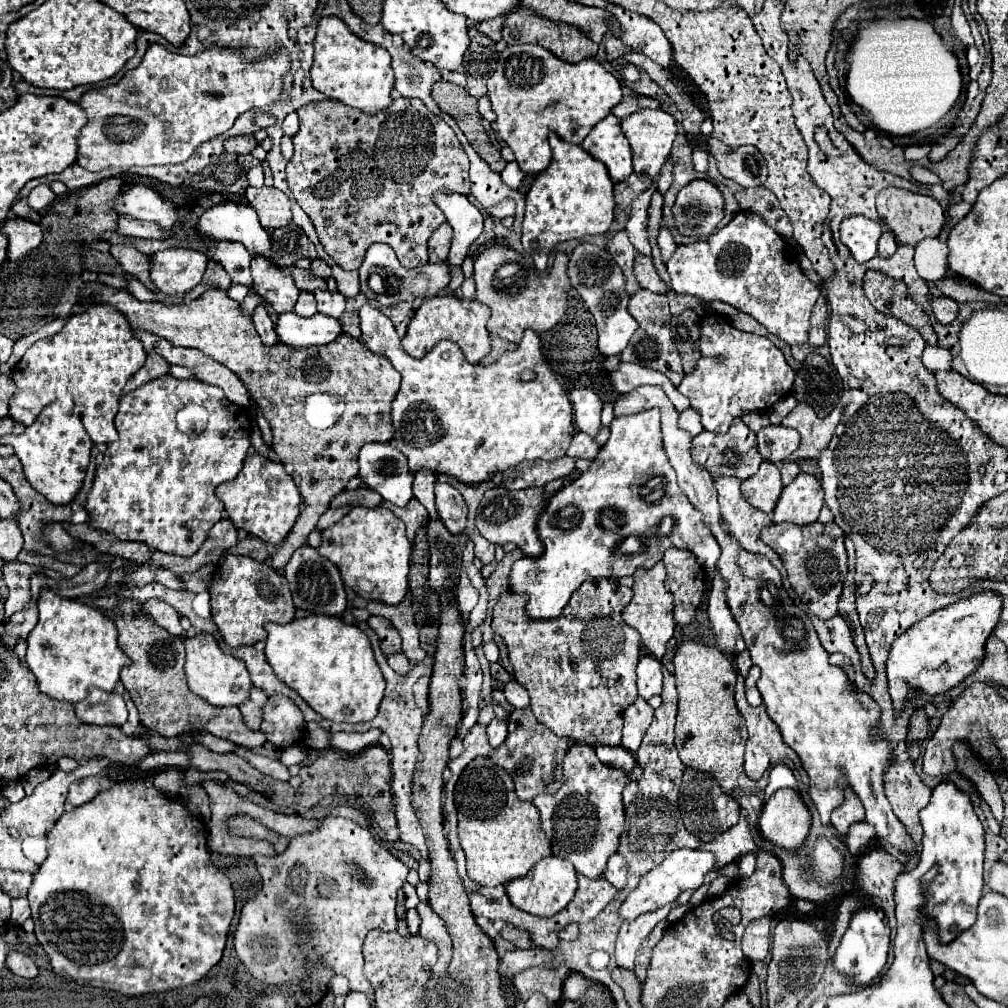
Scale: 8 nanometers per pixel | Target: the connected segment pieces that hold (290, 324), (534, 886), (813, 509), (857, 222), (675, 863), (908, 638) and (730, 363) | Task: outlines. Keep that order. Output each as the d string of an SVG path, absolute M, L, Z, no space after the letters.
M286 312L280 314L276 332L280 342L294 348L306 348L332 342L338 334L342 334L342 324L338 318L320 312L312 318L302 318L296 312Z
M548 856L548 858L540 860L526 876L506 882L504 888L506 888L510 902L516 908L520 908L528 914L534 914L534 916L548 918L548 916L558 914L562 908L566 908L572 902L574 892L576 892L576 870L570 862L556 858L556 856Z
M798 474L794 482L784 486L780 500L774 508L774 522L790 522L806 526L818 520L820 508L824 506L824 492L820 482L812 474Z
M850 216L840 224L840 240L858 262L868 262L876 256L880 236L882 224L866 216Z
M680 848L680 850L672 852L658 868L654 868L652 872L648 872L646 876L640 878L640 884L622 902L620 916L624 920L634 920L634 916L640 916L642 912L658 910L666 904L672 904L678 898L678 894L682 894L684 890L700 888L704 882L704 876L714 868L716 868L716 858L712 852L690 850L690 848Z
M980 592L926 616L892 642L886 670L896 716L902 714L904 702L920 692L930 696L946 694L978 670L984 658L986 638L998 624L998 612L1002 612L1002 598L994 592Z
M710 314L702 318L702 334L700 334L700 352L702 358L696 364L696 370L692 374L686 374L678 390L690 398L692 408L700 414L700 422L704 430L710 432L728 432L732 422L736 418L742 418L748 412L768 412L782 396L790 394L790 388L794 384L794 370L786 364L784 354L764 336L748 334L732 324L728 324L724 318Z

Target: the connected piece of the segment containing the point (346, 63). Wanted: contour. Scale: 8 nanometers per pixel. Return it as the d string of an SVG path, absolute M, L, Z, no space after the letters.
M336 16L322 18L318 22L314 38L314 64L310 76L312 86L318 92L366 114L386 110L392 104L390 92L394 88L394 72L390 66L390 54L382 46L358 38Z

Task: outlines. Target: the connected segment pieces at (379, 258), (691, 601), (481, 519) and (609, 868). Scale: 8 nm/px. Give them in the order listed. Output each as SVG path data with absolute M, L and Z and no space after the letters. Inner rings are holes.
M372 244L366 252L366 258L360 266L360 288L362 294L366 294L370 300L378 302L380 306L394 306L398 302L412 302L416 298L430 298L436 296L440 290L444 290L450 282L450 264L448 262L438 262L438 264L424 264L418 268L404 268L400 266L398 258L394 256L394 250L386 244ZM378 274L384 280L384 292L376 294L368 286L368 276Z
M674 546L664 552L662 560L668 572L666 590L674 594L674 620L680 626L686 626L694 618L702 598L704 570L694 554Z
M534 486L534 488L526 488L526 490L506 490L500 488L498 492L488 490L484 494L484 498L480 500L478 506L478 514L476 514L476 526L480 530L482 536L486 536L488 542L492 544L506 544L506 542L514 542L526 556L540 556L542 554L542 542L538 538L536 532L536 522L538 516L544 512L546 500L544 500L544 488Z
M612 854L608 858L608 864L602 872L602 878L608 880L614 888L624 888L626 886L626 860L622 860L622 856Z

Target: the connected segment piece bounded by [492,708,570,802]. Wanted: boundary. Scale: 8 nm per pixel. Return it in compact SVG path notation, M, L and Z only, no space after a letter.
M514 708L508 720L508 738L494 750L492 760L512 776L518 798L532 802L538 794L554 794L562 786L562 774L556 768L560 768L568 752L568 742L566 738L554 736L544 724L538 724L530 708Z

